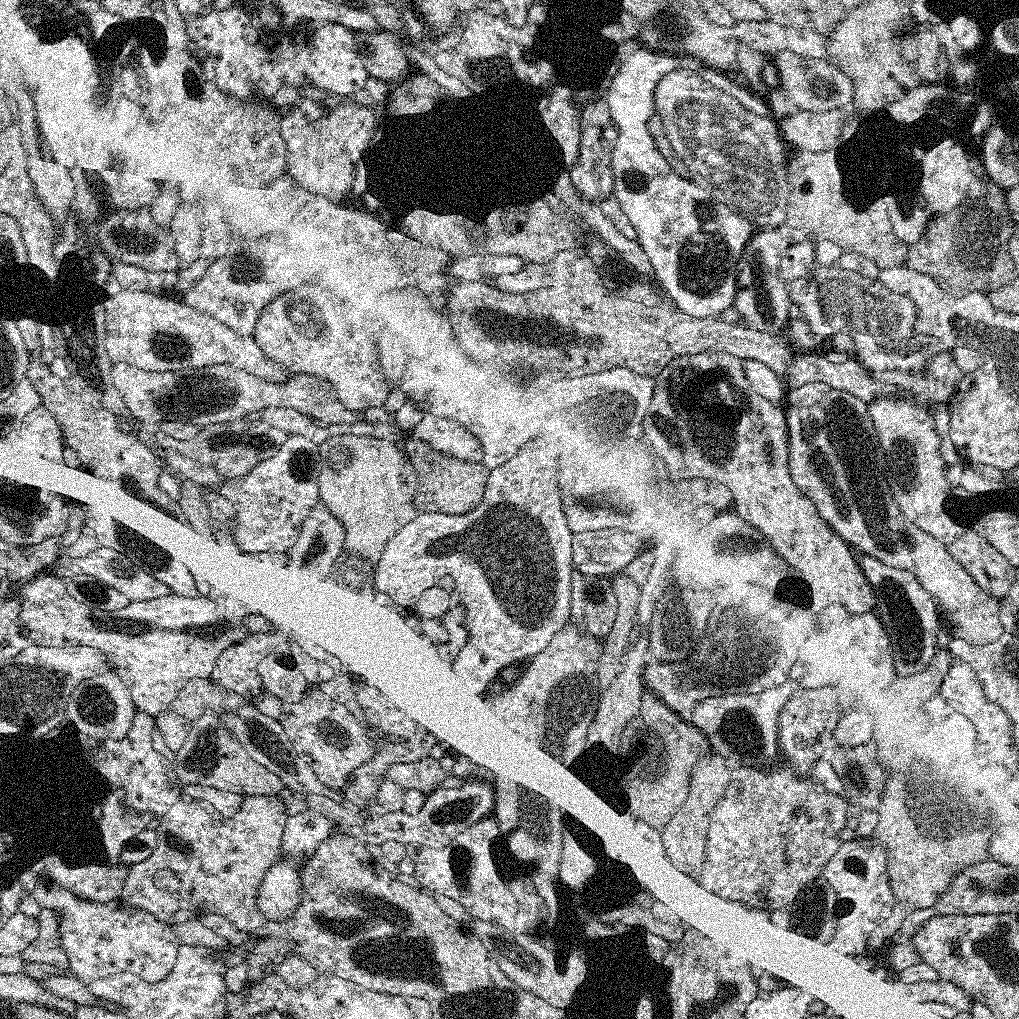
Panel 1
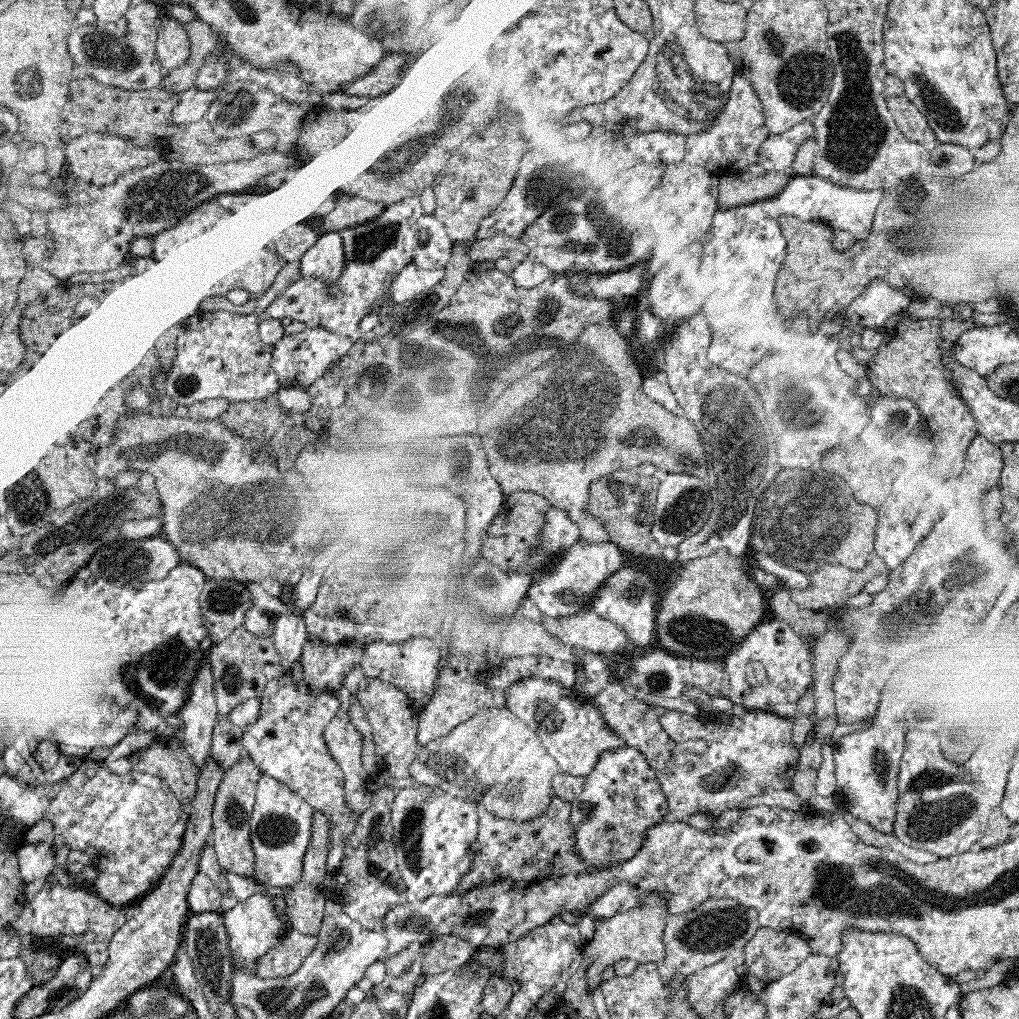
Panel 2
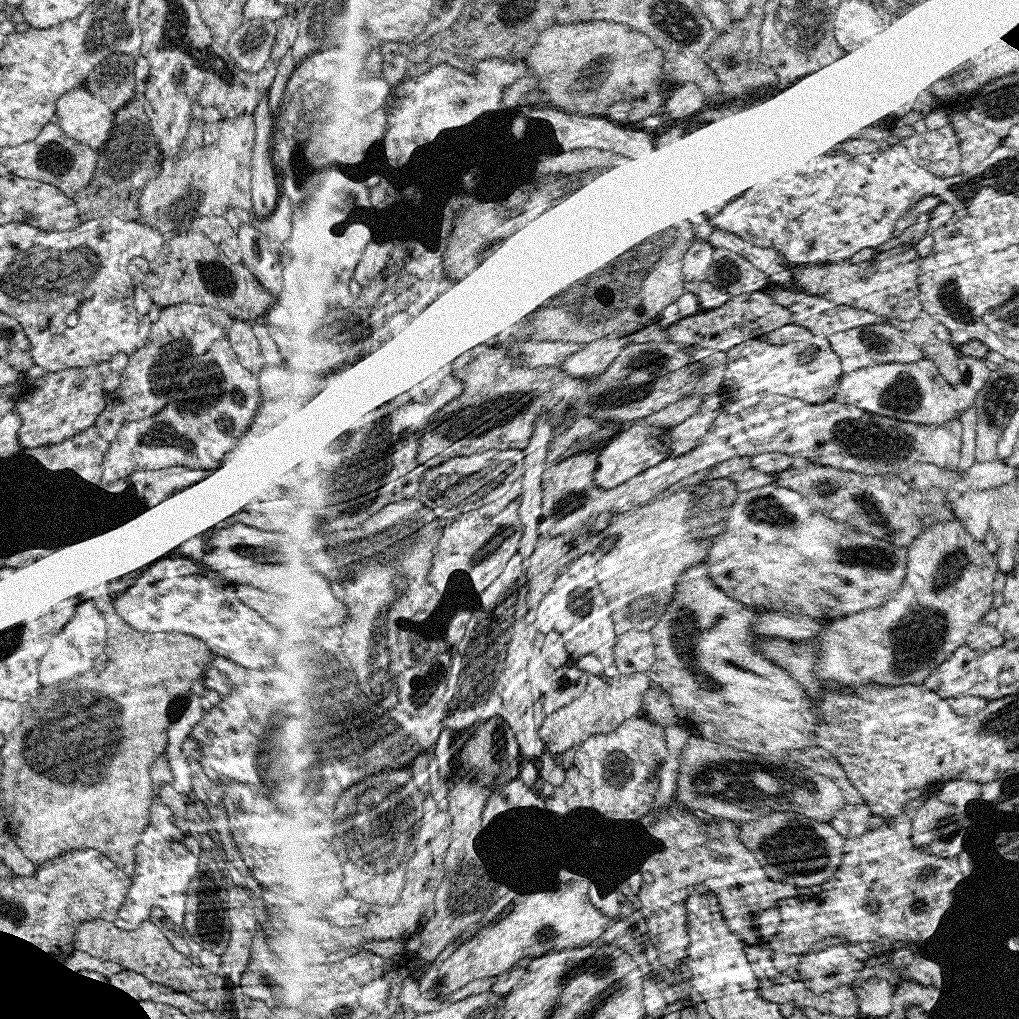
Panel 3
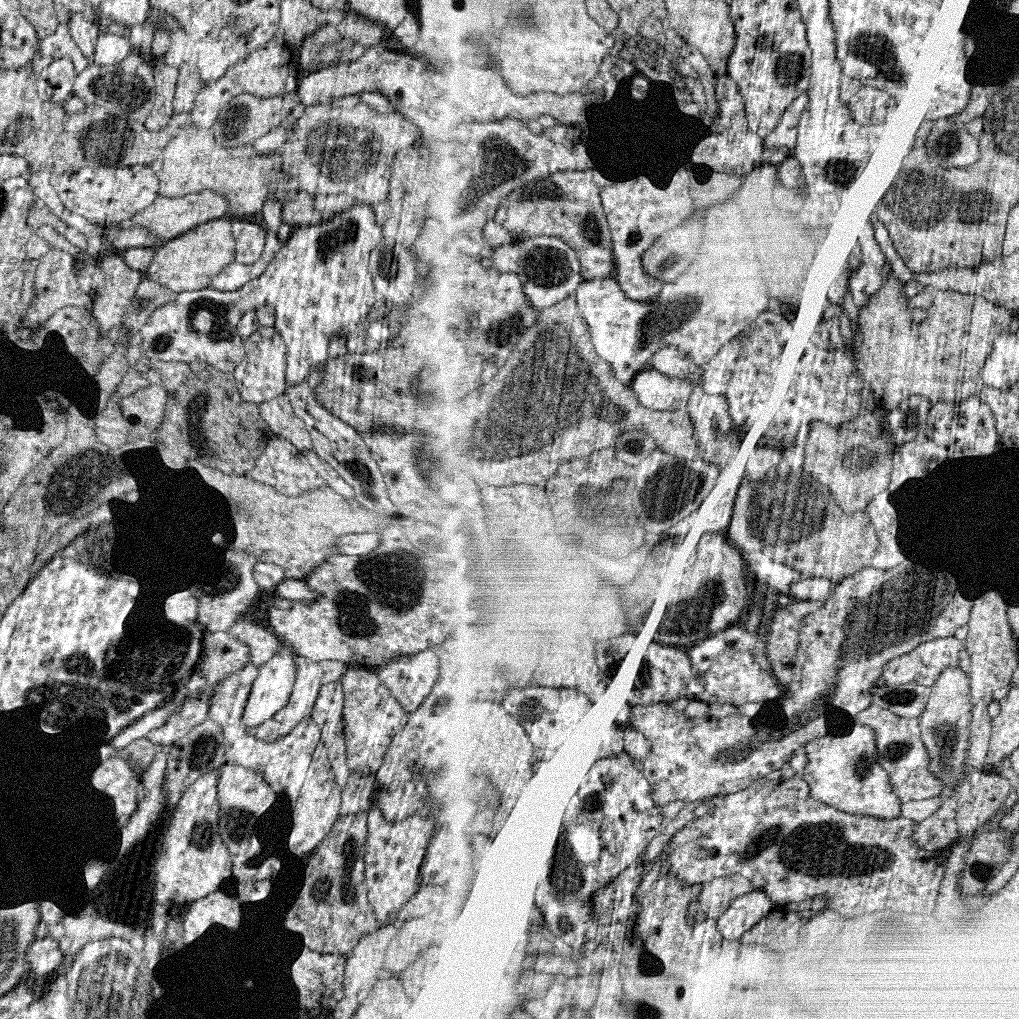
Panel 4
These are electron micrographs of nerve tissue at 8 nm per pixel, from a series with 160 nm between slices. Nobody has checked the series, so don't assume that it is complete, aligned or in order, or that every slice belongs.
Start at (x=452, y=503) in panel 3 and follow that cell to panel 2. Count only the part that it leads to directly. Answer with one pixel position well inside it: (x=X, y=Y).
(x=440, y=515)

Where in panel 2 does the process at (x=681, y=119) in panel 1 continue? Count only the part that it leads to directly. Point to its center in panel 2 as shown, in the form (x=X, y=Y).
(x=290, y=235)

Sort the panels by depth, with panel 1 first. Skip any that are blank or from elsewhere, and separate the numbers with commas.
1, 3, 2, 4

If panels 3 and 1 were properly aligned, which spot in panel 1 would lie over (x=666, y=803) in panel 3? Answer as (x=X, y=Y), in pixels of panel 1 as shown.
(x=298, y=775)

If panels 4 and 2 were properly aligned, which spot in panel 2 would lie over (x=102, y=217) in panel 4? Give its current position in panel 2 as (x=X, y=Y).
(x=103, y=198)

